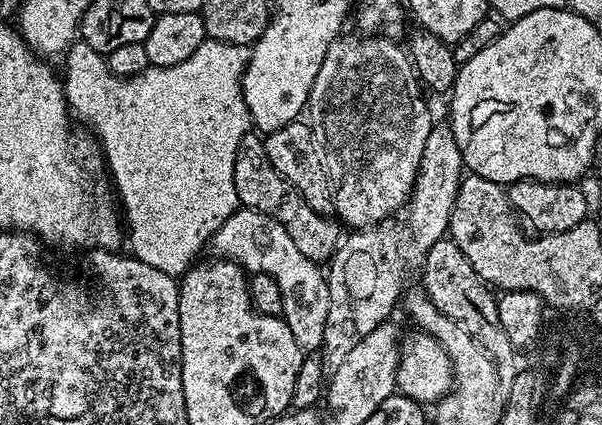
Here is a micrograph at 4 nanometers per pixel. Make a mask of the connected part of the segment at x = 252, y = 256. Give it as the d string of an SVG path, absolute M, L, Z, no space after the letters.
M241 206L213 234L210 248L216 251L213 253L217 257L239 264L245 273L270 274L270 278L278 282L278 290L282 290L282 319L290 326L290 334L294 334L298 346L308 354L323 349L326 314L330 311L327 275L317 261L306 258L306 254L294 246L290 234L286 234L279 222L258 210Z

